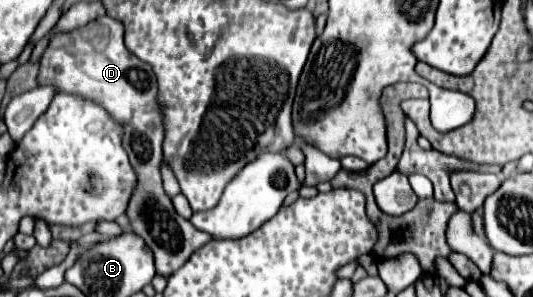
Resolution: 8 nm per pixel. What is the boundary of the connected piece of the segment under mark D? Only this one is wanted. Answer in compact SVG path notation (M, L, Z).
M101 16L85 26L71 32L55 32L41 56L39 64L39 86L55 86L57 92L83 96L103 106L109 116L123 128L123 148L129 154L131 166L137 172L139 184L127 208L131 228L139 234L155 254L157 274L169 278L177 272L189 256L211 240L209 234L199 232L181 218L171 198L163 192L161 184L161 142L163 142L163 120L157 106L157 78L153 68L131 54L123 44L123 24L115 18Z

